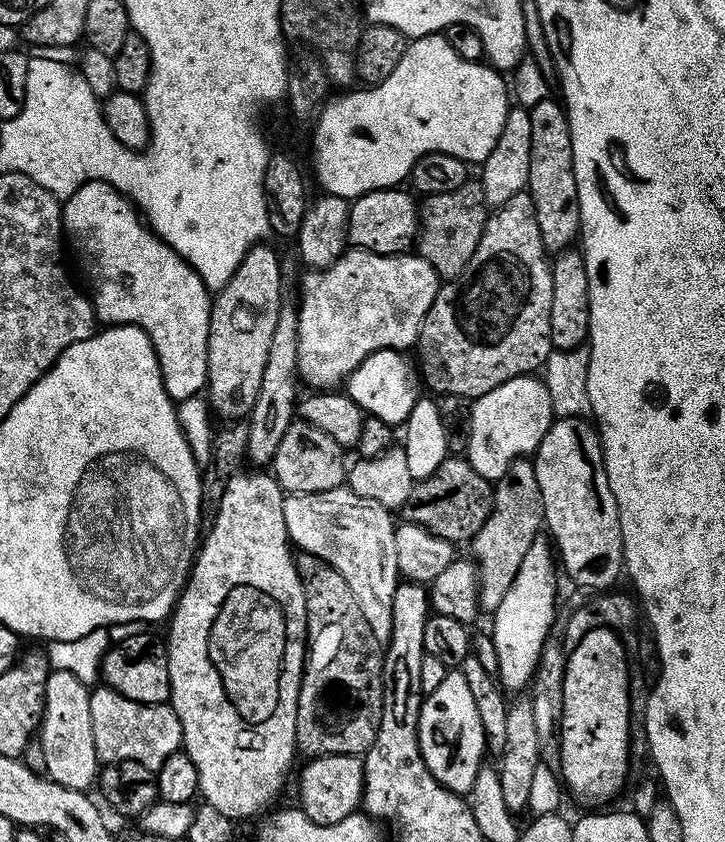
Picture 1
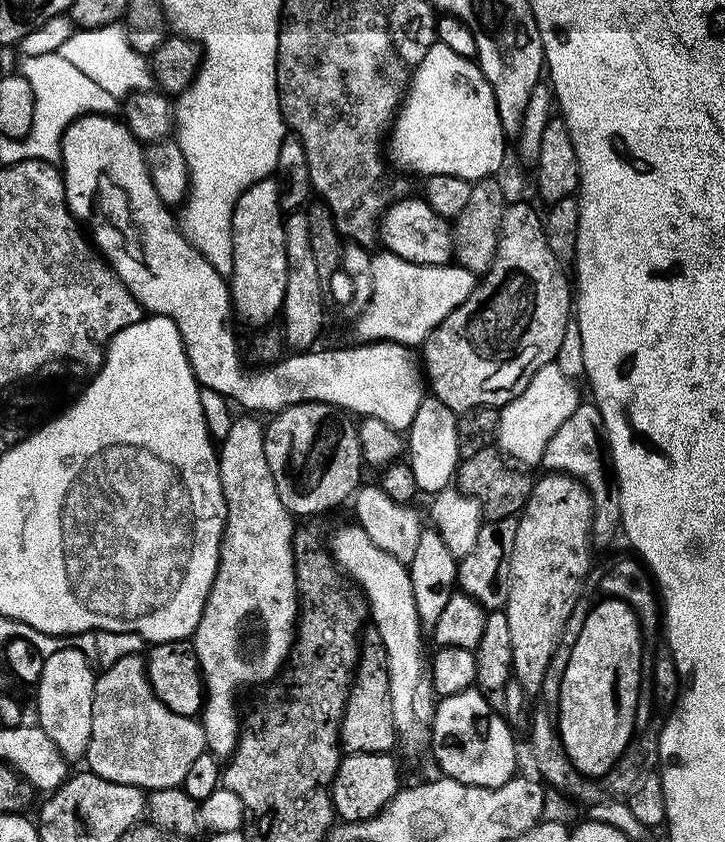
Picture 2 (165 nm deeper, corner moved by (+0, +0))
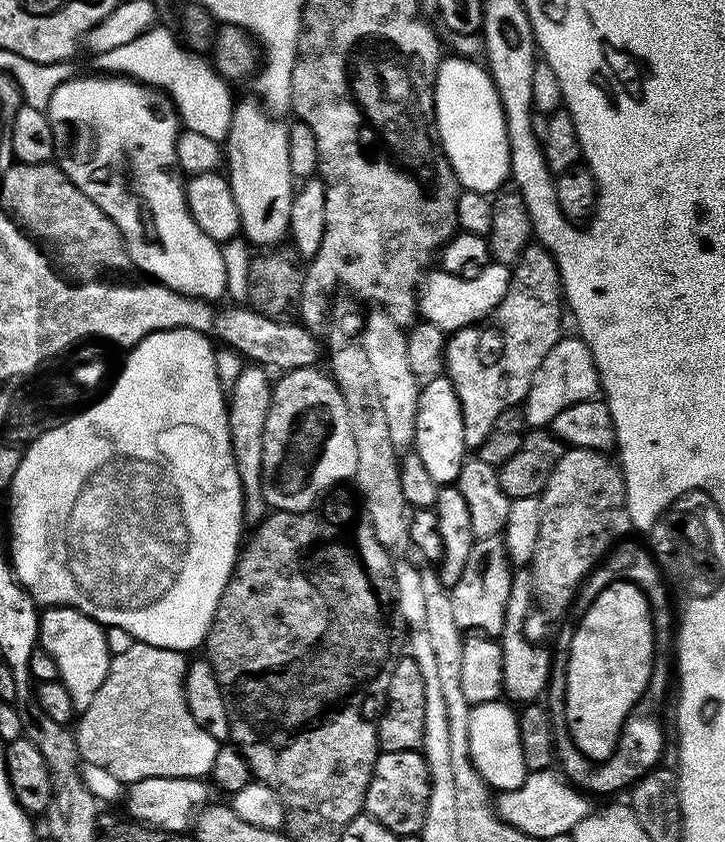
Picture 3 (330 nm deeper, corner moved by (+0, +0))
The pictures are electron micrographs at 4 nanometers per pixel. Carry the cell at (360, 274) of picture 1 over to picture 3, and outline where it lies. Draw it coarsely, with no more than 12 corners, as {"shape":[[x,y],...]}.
{"shape":[[509,265],[467,280],[432,270],[418,312],[445,334],[489,316],[508,293]]}

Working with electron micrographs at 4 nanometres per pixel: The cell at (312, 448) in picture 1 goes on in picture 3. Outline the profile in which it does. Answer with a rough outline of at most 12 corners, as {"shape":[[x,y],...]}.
{"shape":[[285,371],[262,434],[262,494],[313,507],[356,475],[331,375]]}

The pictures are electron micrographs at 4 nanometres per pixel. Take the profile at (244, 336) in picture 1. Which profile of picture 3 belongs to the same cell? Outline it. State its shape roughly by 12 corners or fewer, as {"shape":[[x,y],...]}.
{"shape":[[259,99],[232,110],[222,152],[240,230],[289,235],[288,124]]}

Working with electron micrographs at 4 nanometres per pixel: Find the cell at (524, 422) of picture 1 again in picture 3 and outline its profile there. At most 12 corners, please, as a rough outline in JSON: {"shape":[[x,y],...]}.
{"shape":[[565,335],[522,401],[525,425],[551,425],[566,406],[597,399],[586,342]]}

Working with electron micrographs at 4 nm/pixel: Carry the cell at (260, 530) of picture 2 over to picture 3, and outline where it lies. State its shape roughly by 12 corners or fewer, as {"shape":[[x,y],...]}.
{"shape":[[245,366],[230,389],[228,425],[244,518],[266,515],[262,434],[273,381]]}

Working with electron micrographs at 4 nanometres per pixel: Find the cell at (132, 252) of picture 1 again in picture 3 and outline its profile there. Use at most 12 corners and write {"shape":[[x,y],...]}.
{"shape":[[65,80],[55,159],[133,265],[184,296],[228,291],[177,171],[164,92]]}

